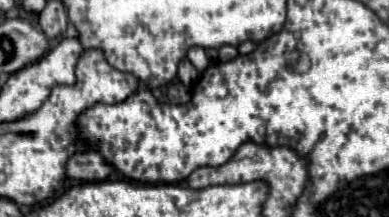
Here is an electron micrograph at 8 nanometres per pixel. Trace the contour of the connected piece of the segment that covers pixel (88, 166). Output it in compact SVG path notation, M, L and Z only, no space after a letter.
M97 151L75 153L69 157L65 165L67 179L77 179L77 181L103 181L111 173L113 173L113 167L107 165Z

